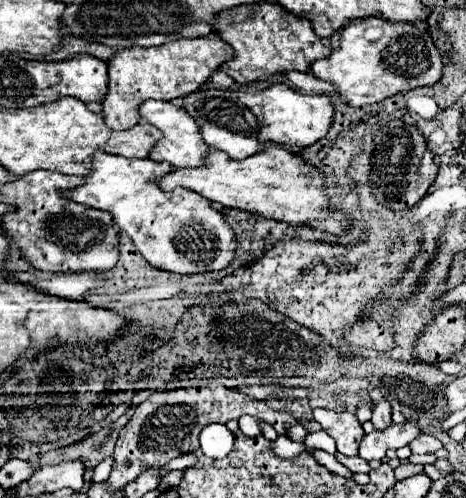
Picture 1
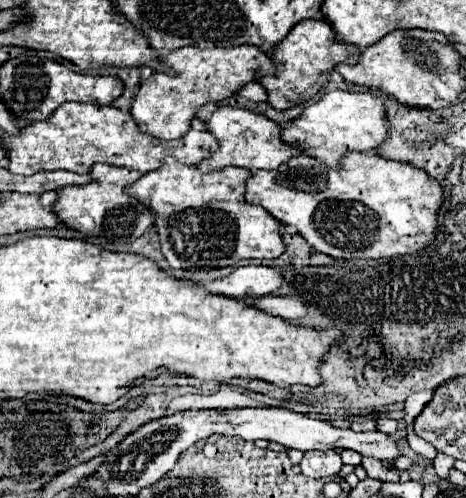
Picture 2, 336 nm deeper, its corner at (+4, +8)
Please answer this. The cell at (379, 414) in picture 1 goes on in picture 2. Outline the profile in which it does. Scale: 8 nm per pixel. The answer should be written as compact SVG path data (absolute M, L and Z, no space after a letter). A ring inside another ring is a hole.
M364 458L362 466L370 478L378 478L382 482L402 482L402 480L410 478L410 474L406 470L396 470L396 468L388 466L386 462L380 462L374 458Z

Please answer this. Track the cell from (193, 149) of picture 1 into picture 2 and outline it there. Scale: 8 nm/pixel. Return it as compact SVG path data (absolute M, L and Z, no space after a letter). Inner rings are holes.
M218 106L212 112L212 116L208 118L208 122L204 122L204 126L208 132L212 132L216 136L218 148L210 150L210 158L200 160L200 164L198 164L200 172L212 172L212 170L224 168L224 166L238 166L238 168L248 168L248 170L274 170L280 164L288 162L292 156L302 154L302 152L298 152L298 148L282 144L276 122L272 122L260 114L254 114L250 110Z

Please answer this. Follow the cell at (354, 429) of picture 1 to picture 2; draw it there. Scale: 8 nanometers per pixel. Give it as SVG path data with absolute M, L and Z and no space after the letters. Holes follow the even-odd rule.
M334 450L308 451L299 464L301 471L310 478L330 478L338 476L342 468L342 458Z

